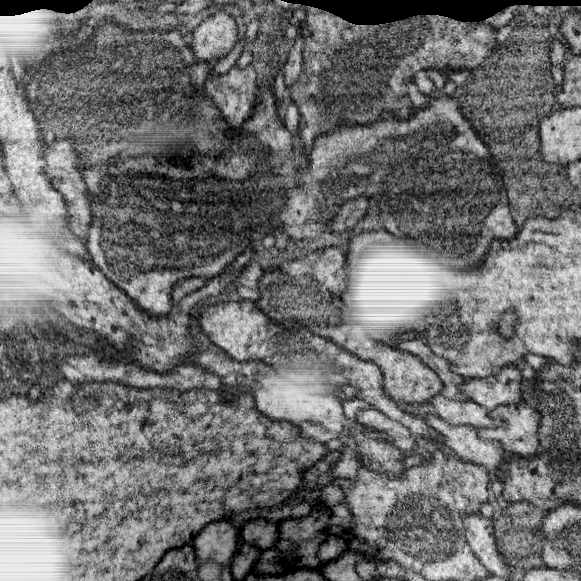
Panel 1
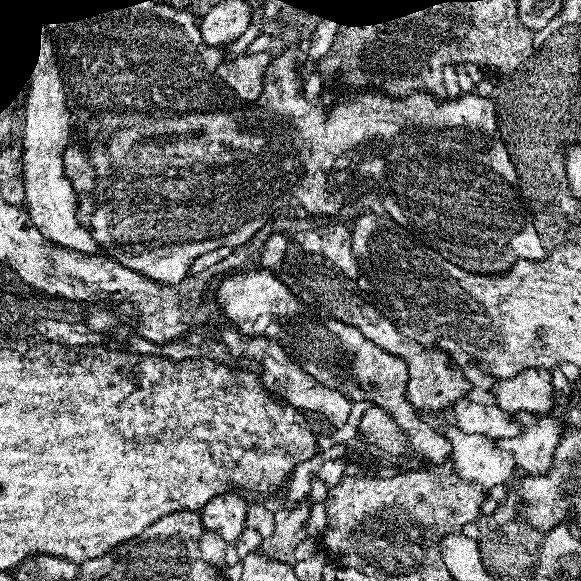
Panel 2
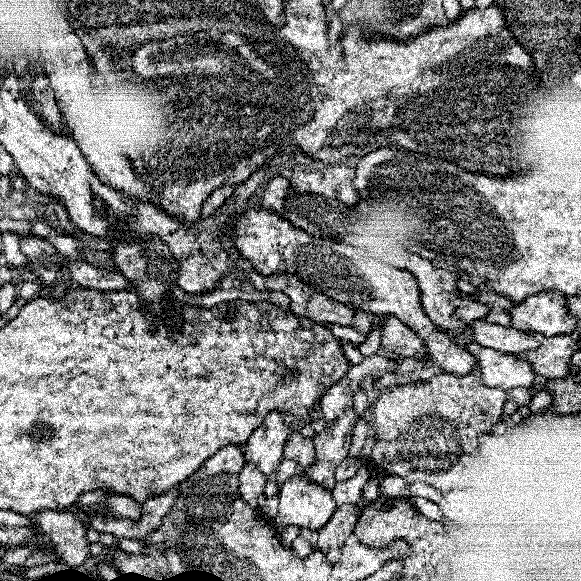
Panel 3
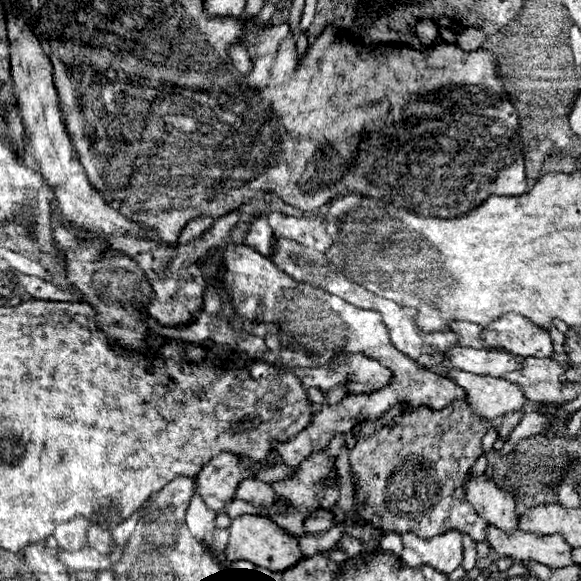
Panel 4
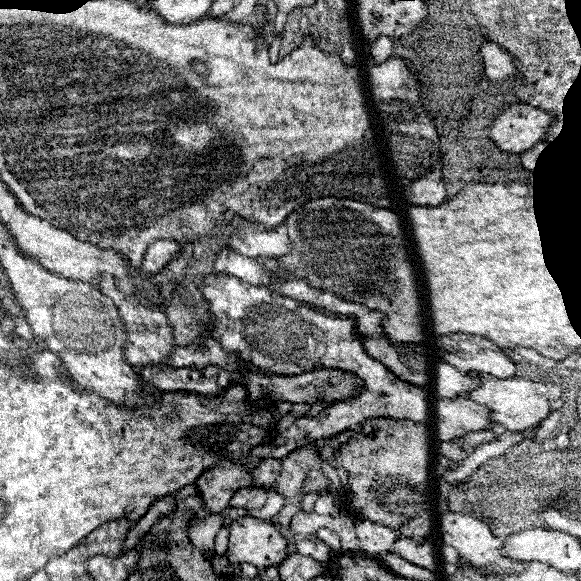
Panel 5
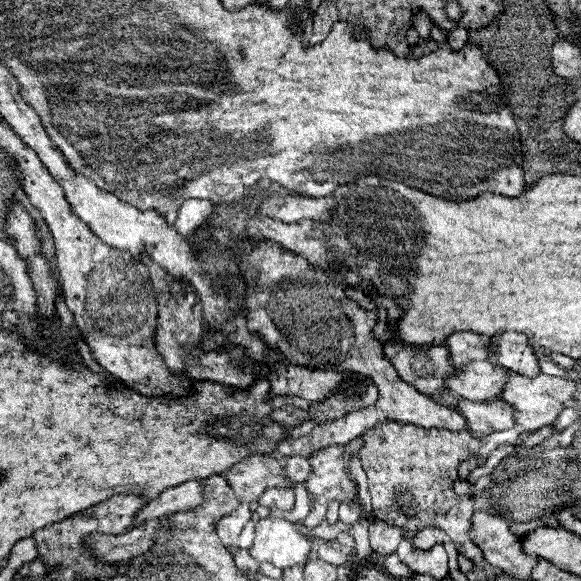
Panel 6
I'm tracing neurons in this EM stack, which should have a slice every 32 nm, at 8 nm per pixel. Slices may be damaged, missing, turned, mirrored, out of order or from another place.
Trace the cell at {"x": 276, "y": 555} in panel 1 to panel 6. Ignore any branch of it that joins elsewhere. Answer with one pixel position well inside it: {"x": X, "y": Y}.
{"x": 329, "y": 479}

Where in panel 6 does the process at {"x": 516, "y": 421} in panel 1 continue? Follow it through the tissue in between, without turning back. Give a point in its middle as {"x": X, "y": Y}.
{"x": 540, "y": 400}

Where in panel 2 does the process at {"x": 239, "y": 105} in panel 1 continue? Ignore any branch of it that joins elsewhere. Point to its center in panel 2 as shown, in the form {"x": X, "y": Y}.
{"x": 243, "y": 75}

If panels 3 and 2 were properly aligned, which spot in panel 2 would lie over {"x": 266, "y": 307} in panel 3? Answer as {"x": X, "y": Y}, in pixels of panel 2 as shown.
{"x": 237, "y": 372}

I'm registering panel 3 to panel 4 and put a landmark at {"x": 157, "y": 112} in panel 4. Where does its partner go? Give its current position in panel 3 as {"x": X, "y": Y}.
{"x": 189, "y": 59}

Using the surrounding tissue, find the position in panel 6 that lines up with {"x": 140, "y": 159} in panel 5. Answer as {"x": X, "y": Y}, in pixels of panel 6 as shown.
{"x": 184, "y": 128}

